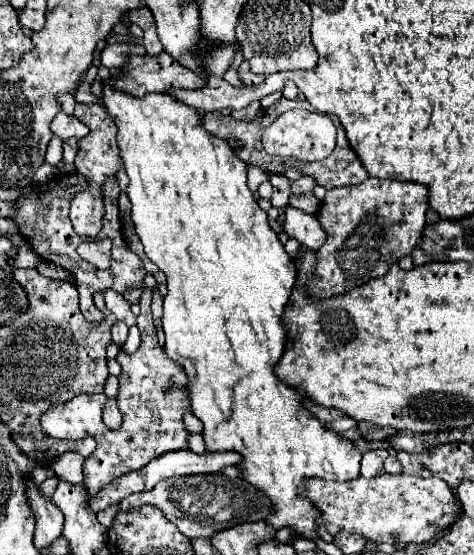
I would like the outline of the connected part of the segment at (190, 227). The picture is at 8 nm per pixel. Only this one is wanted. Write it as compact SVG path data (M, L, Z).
M109 81L103 85L103 101L107 107L107 113L113 117L115 125L117 125L117 143L119 143L119 151L121 151L121 159L129 177L129 199L133 205L131 211L131 219L135 223L137 235L145 247L145 255L149 257L149 261L153 261L159 271L165 273L167 277L167 295L165 295L165 315L163 315L163 329L165 329L165 353L169 359L173 359L175 363L179 363L183 367L183 371L187 373L189 385L187 385L187 397L189 397L189 409L193 411L195 417L201 419L203 423L203 441L205 441L205 449L207 451L235 451L243 457L241 463L237 463L239 467L239 475L241 479L245 479L247 483L251 483L257 491L265 493L273 505L273 515L265 519L267 525L273 525L273 529L283 529L283 527L291 527L295 531L295 535L301 535L303 539L317 539L317 517L319 511L311 501L303 496L303 479L309 477L321 477L321 479L333 479L333 481L351 481L359 477L359 461L361 461L361 451L357 451L357 447L353 445L353 441L337 435L333 429L321 425L321 421L303 407L303 399L305 395L301 395L295 387L283 383L273 367L277 365L277 361L281 359L281 355L285 353L285 341L287 341L287 329L283 319L283 311L285 305L289 301L289 295L293 291L293 283L297 279L297 269L293 259L285 253L283 245L277 239L277 233L271 231L269 223L267 223L267 213L263 209L259 209L253 193L247 187L247 165L241 165L241 161L237 161L237 157L233 157L233 149L229 149L229 145L225 145L225 141L217 139L217 137L209 137L209 133L201 133L201 125L197 125L197 117L201 117L201 113L197 113L197 109L189 109L187 105L181 105L179 101L175 101L169 95L161 95L161 93L151 93L145 97L129 97L127 93L117 93L113 91L113 87L109 85Z

